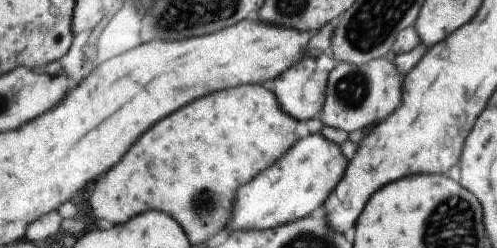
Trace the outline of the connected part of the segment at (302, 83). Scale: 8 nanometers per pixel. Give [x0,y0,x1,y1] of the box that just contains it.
[274,51,340,121]

